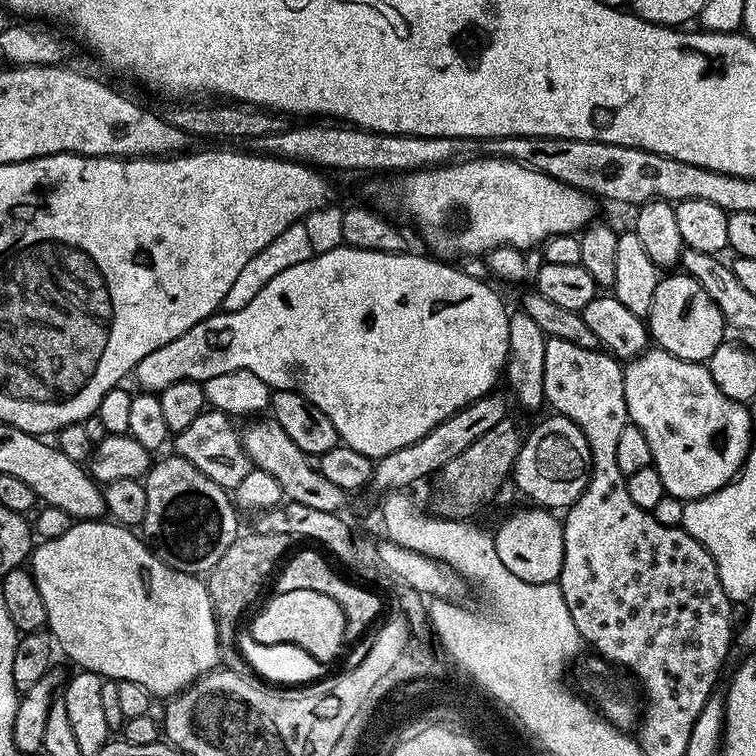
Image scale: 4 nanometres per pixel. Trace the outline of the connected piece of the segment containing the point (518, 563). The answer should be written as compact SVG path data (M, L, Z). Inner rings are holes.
M527 506L512 512L494 528L498 558L510 574L518 574L522 582L551 584L559 581L564 561L564 525L559 515L547 508Z

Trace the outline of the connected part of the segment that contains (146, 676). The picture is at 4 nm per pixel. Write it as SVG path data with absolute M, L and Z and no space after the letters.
M107 519L81 520L73 522L70 530L58 538L40 540L32 549L30 557L30 571L34 582L38 586L38 594L42 594L42 606L46 606L46 625L55 647L60 648L73 660L77 669L86 672L96 672L102 678L109 680L125 680L126 682L138 682L146 686L146 690L153 697L171 698L183 688L189 688L200 676L213 671L220 664L220 643L216 633L216 611L212 608L208 585L199 575L191 572L179 572L170 565L163 564L157 558L155 552L148 547L147 543L133 529L125 528L123 524L109 522Z

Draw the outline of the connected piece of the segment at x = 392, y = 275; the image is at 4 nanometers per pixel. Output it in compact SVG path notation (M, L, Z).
M339 247L332 248L321 256L320 253L313 255L311 260L298 266L290 266L282 274L270 278L270 282L266 282L266 286L262 286L262 290L254 294L254 302L246 302L246 306L234 312L220 310L208 316L190 330L186 330L184 336L174 338L174 342L166 346L158 346L154 354L146 354L148 364L138 362L136 370L142 370L144 374L156 374L158 393L160 393L162 389L174 382L183 380L204 382L211 376L230 374L232 370L248 369L251 374L256 374L262 382L268 384L272 390L302 392L307 400L314 402L314 406L322 410L322 414L326 414L326 418L330 418L330 422L336 424L337 437L343 443L358 450L358 454L366 454L373 458L389 456L394 450L402 450L402 446L410 446L418 442L423 436L430 434L434 426L438 426L443 420L454 415L459 408L473 404L478 398L489 395L495 389L492 387L495 386L496 379L501 379L507 362L507 328L510 312L509 309L504 309L504 304L500 301L499 294L491 288L493 287L491 283L484 284L480 288L479 282L474 277L467 276L456 268L450 268L446 265L449 263L440 258Z

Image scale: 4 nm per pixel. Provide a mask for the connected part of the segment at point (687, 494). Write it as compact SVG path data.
M652 346L635 360L627 361L623 370L629 421L646 434L652 455L651 467L658 470L667 495L685 502L697 500L722 490L722 486L736 479L748 456L748 447L754 442L752 416L743 403L732 400L718 388L703 363L695 364Z

